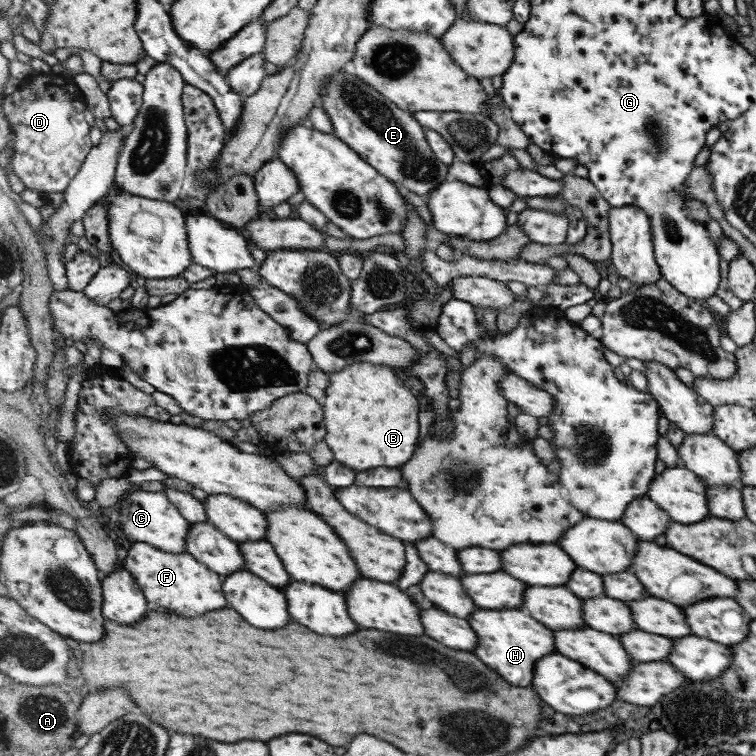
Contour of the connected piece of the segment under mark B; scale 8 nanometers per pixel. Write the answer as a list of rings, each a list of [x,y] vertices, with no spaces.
[[[356,362],[339,372],[330,373],[330,385],[325,399],[326,425],[329,434],[326,441],[331,450],[335,452],[335,458],[347,466],[351,466],[357,472],[369,471],[369,468],[379,466],[403,466],[411,460],[417,442],[420,440],[419,432],[419,399],[415,392],[404,385],[402,378],[392,366],[376,365],[370,362]]]

